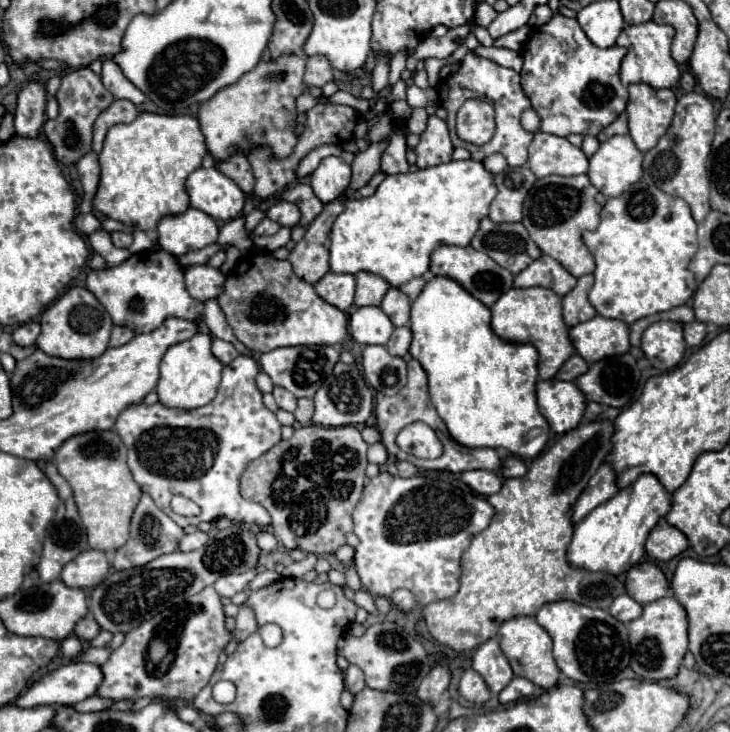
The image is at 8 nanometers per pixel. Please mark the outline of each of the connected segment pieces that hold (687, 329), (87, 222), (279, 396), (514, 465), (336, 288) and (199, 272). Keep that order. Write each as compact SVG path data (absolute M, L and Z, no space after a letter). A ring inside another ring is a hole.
M692 321L692 323L686 323L686 325L684 325L684 339L686 339L686 343L688 343L690 347L700 345L702 339L704 339L704 335L706 335L706 325L704 325L704 323Z
M78 213L76 219L74 219L74 225L84 235L90 235L90 233L94 233L94 231L98 231L102 227L96 213Z
M274 387L272 395L274 395L274 399L276 399L276 403L278 403L280 409L284 409L284 411L294 411L296 409L296 401L298 399L290 391L286 391L282 387Z
M508 457L502 463L502 475L504 477L524 477L526 475L526 465L518 457Z
M328 271L316 285L316 293L328 301L330 305L348 311L354 303L354 293L356 293L356 281L348 273L332 273Z
M194 265L194 267L186 267L186 271L184 271L186 289L198 301L218 297L222 291L224 279L226 277L210 265Z

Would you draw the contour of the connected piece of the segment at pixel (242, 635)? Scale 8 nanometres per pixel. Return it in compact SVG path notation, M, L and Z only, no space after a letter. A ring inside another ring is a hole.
M240 605L240 613L236 615L236 629L234 629L234 639L238 643L242 643L248 635L252 635L254 631L258 631L258 623L254 619L254 613L246 607Z

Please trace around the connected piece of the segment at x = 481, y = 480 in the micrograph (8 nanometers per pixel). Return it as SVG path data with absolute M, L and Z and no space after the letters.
M464 471L462 473L462 481L466 485L470 485L476 493L480 495L492 495L500 491L500 477L494 471Z

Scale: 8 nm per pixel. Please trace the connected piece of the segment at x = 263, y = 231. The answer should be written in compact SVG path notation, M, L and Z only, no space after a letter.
M264 217L264 219L258 223L258 227L254 229L256 235L274 235L274 233L278 233L278 231L280 231L280 225L278 225L276 221L268 219L268 217Z

